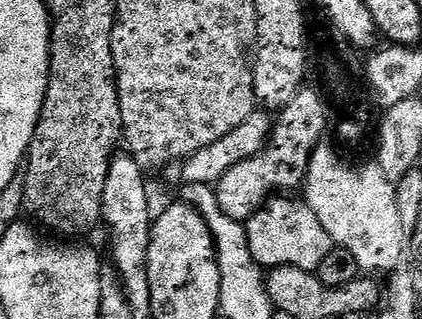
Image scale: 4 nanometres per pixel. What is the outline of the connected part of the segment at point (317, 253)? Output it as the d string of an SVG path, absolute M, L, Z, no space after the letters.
M271 196L267 198L265 204L245 223L245 228L248 248L251 249L252 256L262 268L291 266L314 272L317 271L320 260L324 260L324 256L328 256L328 252L332 249L328 232L324 232L320 220L316 220L316 212L312 212L312 208L307 206L305 201L298 199L297 202L294 196Z

